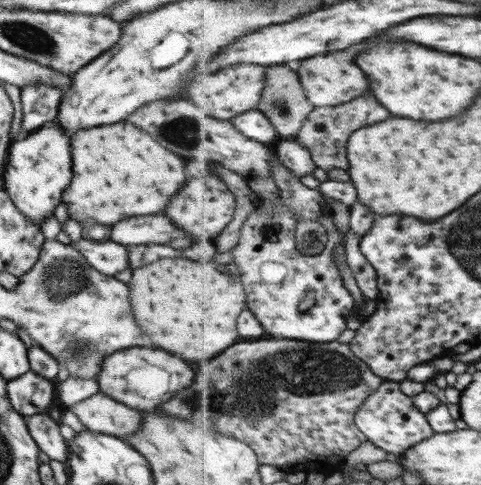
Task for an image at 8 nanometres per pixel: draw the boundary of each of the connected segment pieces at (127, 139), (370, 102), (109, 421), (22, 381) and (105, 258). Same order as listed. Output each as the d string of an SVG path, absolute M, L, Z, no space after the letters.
M120 122L104 128L80 130L70 136L70 148L72 184L64 192L62 202L76 222L94 220L112 226L130 216L156 214L166 208L172 194L186 182L184 160L134 124Z
M364 94L356 100L340 104L340 106L316 107L314 112L308 116L304 128L296 139L300 141L300 144L304 144L306 148L310 148L312 156L314 156L314 160L316 160L320 169L327 173L338 168L350 171L349 144L352 135L360 128L384 122L388 118L392 118L392 112L388 108L384 108L374 94L368 94L368 96Z
M102 392L77 402L70 409L88 431L118 436L122 439L134 434L142 424L140 412L116 402L113 398L108 398Z
M28 370L22 376L7 381L8 398L16 412L29 418L45 412L54 400L56 382Z
M80 240L72 243L92 268L106 276L115 276L128 268L128 252L126 246L114 242L96 242L93 240Z

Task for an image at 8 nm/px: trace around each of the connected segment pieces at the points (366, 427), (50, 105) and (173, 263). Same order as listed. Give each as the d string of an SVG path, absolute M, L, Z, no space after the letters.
M387 381L378 388L378 392L374 392L368 401L364 402L364 406L360 406L356 414L356 426L366 434L369 441L380 446L379 448L402 456L412 446L436 434L426 414L416 406L413 396L403 391L401 383Z
M48 83L28 84L22 88L22 132L26 134L56 118L63 94L60 87Z
M224 244L223 251L216 256L214 262L166 258L166 260L156 260L154 264L136 268L132 272L130 288L132 288L130 290L132 314L138 326L142 328L142 332L146 336L150 334L148 338L156 348L178 354L184 360L212 360L240 340L238 318L246 310L249 296L243 283L242 271L232 253L231 244Z

